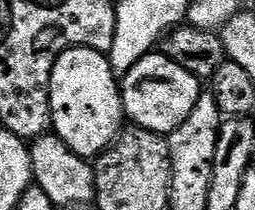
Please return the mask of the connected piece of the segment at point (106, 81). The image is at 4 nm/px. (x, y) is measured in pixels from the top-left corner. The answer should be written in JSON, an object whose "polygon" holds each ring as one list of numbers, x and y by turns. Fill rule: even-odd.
{"polygon":[[64,49,57,56,49,76,49,114,53,116,52,132,80,157,96,159,117,140,123,129,121,121,126,120,125,108,121,102,118,74,113,72,106,54,94,49]]}

